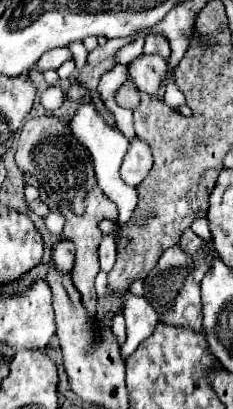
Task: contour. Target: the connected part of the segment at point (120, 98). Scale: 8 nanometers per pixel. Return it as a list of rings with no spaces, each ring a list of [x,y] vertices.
[[[126,80],[120,90],[116,90],[114,100],[118,106],[124,108],[136,108],[138,106],[138,94],[136,94],[136,86],[132,80]]]

